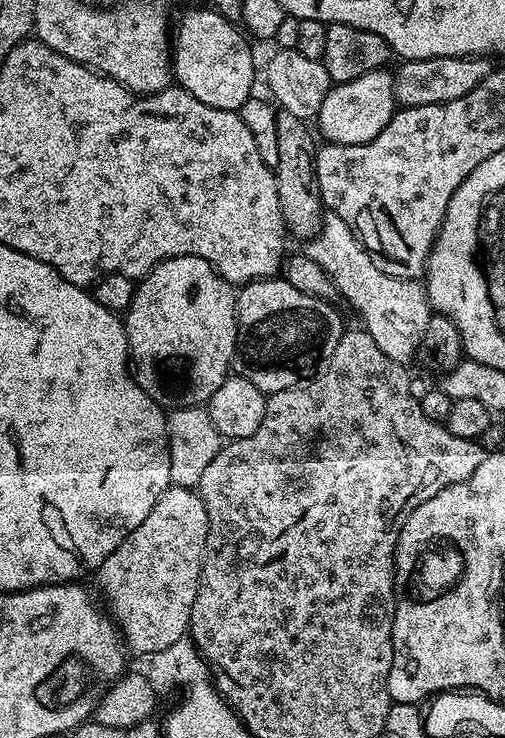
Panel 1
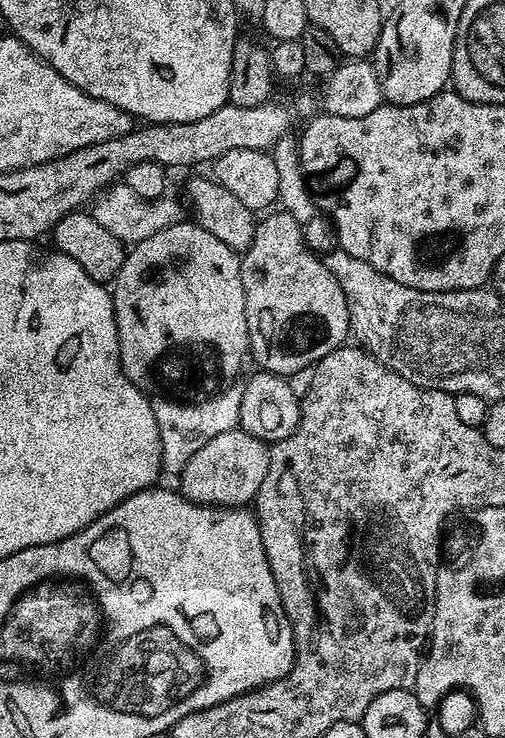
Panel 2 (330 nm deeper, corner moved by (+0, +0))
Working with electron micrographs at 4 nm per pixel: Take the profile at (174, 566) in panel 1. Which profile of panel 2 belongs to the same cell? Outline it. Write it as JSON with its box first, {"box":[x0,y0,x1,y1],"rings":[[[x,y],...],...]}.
{"box":[178,426,270,508],"rings":[[[237,426],[210,438],[202,450],[178,473],[178,491],[195,504],[211,504],[217,508],[238,508],[248,506],[260,495],[260,487],[268,473],[270,448],[265,441],[246,434]]]}

